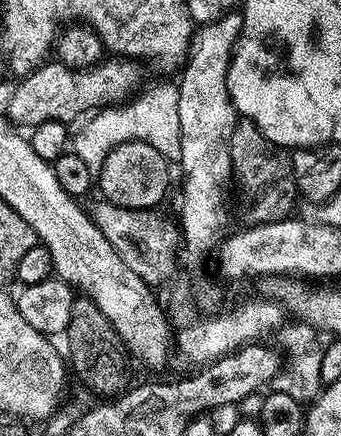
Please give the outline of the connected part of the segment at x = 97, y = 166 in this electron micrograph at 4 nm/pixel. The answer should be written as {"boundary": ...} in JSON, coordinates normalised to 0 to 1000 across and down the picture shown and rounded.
{"boundary":[[[481,188],[449,206],[346,243],[311,243],[302,252],[279,255],[243,282],[235,300],[214,305],[205,317],[205,344],[252,376],[276,404],[299,394],[299,376],[311,358],[346,330],[372,326],[425,326],[452,339],[481,346],[481,360],[522,367],[534,358],[534,310],[522,280],[522,216],[525,202],[501,188]]]}

